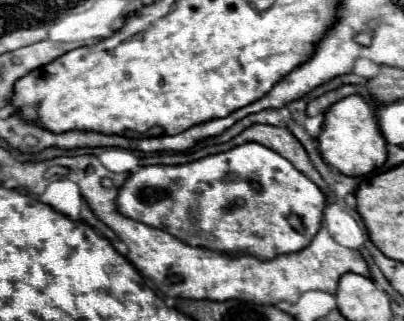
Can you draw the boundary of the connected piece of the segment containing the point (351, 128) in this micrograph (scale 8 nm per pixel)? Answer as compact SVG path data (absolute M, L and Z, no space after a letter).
M351 94L331 104L325 112L323 130L317 138L323 160L347 176L363 176L379 170L387 158L387 142L379 130L375 114L375 108L361 94Z

